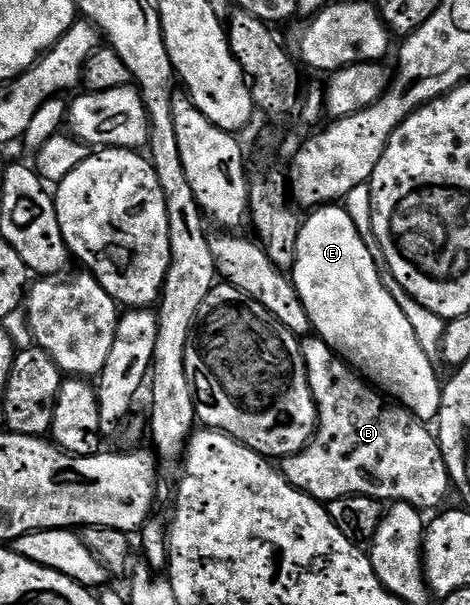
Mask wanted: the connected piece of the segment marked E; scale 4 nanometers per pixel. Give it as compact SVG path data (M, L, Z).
M340 204L321 206L309 214L312 215L309 218L307 215L300 227L296 263L291 268L290 277L310 316L315 337L321 338L355 373L375 386L381 394L405 406L418 421L435 423L440 417L442 378L436 375L436 370L432 367L433 359L422 352L422 344L418 344L414 327L410 320L406 320L406 312L402 312L402 308L398 308L398 300L386 292L386 284L382 284L374 256L370 256L370 248L366 248L358 228L354 228L354 220L350 220L348 211Z

